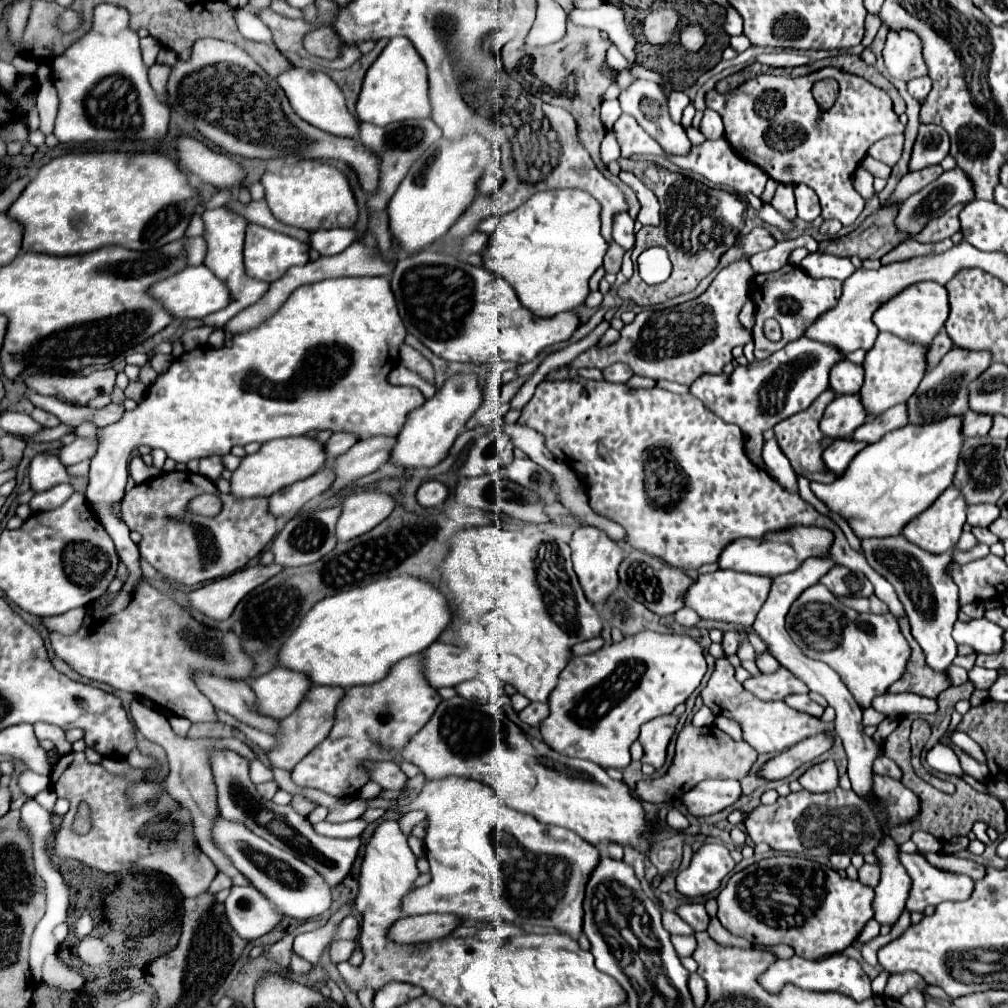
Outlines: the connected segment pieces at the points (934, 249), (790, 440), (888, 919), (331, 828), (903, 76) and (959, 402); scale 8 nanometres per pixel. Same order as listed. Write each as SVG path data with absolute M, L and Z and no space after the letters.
M907 238L899 246L895 246L895 250L887 252L881 258L881 264L891 264L891 262L897 262L897 260L909 260L909 258L915 258L915 256L941 254L941 252L947 252L951 246L953 246L951 238L935 242L935 244L921 244L921 242L915 242L913 238Z
M827 390L827 392L823 392L807 410L799 412L799 414L795 414L795 416L783 420L783 422L779 422L779 424L773 428L773 430L775 430L775 438L777 438L777 442L779 442L781 450L783 450L783 454L789 458L793 470L795 470L799 476L807 478L807 480L833 482L833 480L837 478L837 474L831 474L831 472L825 470L823 460L821 460L823 448L821 448L821 444L819 444L821 438L823 438L823 432L819 430L819 418L821 418L825 406L827 406L833 398L835 398L835 394Z
M891 836L879 844L875 854L879 856L879 862L881 862L881 882L875 888L875 902L873 902L875 916L873 918L879 924L893 926L905 908L911 878L899 864L897 844L893 842Z
M361 818L351 820L351 822L343 822L343 824L329 824L329 822L319 822L313 828L321 834L321 836L333 836L333 838L355 838L361 836L361 832L365 830L365 822Z
M889 30L883 48L883 60L889 74L903 82L927 74L919 36L915 36L911 30Z
M961 348L949 350L941 358L941 362L929 374L925 374L925 378L921 380L915 394L907 400L909 424L927 424L927 422L943 420L943 418L949 418L955 414L961 416L969 408L967 406L967 384L971 380L975 380L989 364L991 364L991 354L985 350L983 352L961 350Z

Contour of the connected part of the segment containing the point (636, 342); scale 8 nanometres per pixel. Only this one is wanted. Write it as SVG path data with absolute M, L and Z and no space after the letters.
M741 258L731 262L713 278L709 288L695 300L665 308L643 310L631 324L621 330L621 336L611 346L591 346L581 352L567 368L607 368L615 362L627 364L637 376L653 380L671 380L677 384L691 384L697 376L709 372L717 374L731 362L731 348L745 346L751 332L739 322L739 312L749 300L749 280L755 276L751 264Z

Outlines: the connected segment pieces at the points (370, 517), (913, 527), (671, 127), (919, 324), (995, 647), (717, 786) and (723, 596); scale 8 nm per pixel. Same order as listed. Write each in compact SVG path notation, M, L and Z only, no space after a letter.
M361 492L345 498L341 506L341 516L337 520L335 538L337 542L347 542L373 530L379 522L383 522L395 508L395 502L387 494L379 492Z
M949 486L937 500L931 510L913 518L905 528L903 536L931 552L943 554L955 546L961 538L961 528L965 524L965 500L955 486Z
M635 80L631 86L627 86L625 90L621 90L619 102L621 102L623 112L631 114L639 122L639 126L643 126L643 130L647 130L647 134L651 134L651 138L655 138L659 142L659 146L663 148L665 154L683 156L683 154L687 154L687 150L691 150L691 142L687 134L685 134L683 126L671 122L671 118L669 118L667 98L661 92L659 84L649 82L649 80Z
M917 282L915 286L907 286L903 294L891 298L891 302L879 306L873 322L881 332L895 334L897 338L905 338L909 342L913 340L919 344L929 344L931 338L935 338L935 334L943 328L947 316L949 316L947 290L937 282Z
M975 618L969 622L957 620L953 626L953 638L957 644L967 644L979 654L995 654L1003 646L1003 628L987 618Z
M703 780L683 794L681 802L691 816L709 816L731 806L739 796L741 788L735 780Z
M715 570L709 574L699 574L697 582L693 582L691 588L685 590L683 602L687 608L695 610L701 620L721 620L721 622L733 622L743 628L749 628L759 608L767 600L769 588L771 588L771 578L741 574L731 570Z

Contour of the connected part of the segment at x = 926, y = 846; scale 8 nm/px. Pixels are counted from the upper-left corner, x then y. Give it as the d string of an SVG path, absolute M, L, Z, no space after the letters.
M915 832L911 836L911 840L917 844L919 852L925 854L925 852L937 852L939 850L939 840L935 836L931 836L929 832Z

